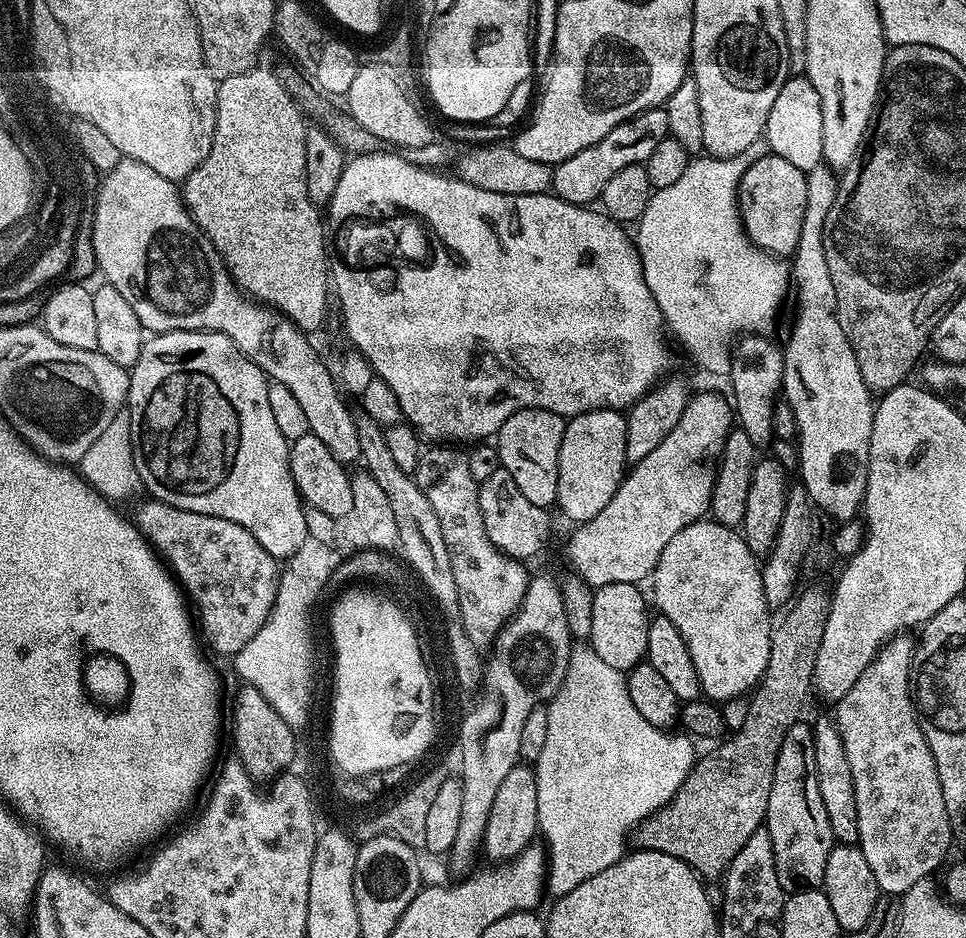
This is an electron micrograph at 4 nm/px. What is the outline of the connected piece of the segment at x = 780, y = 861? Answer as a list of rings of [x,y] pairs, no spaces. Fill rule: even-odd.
[[[801,722],[790,726],[790,730],[786,730],[786,738],[782,738],[782,750],[778,750],[778,762],[774,766],[766,831],[770,834],[770,842],[774,842],[778,882],[784,887],[785,893],[801,892],[803,888],[820,888],[824,882],[826,858],[830,858],[834,841],[830,818],[826,818],[826,806],[822,806],[822,793],[818,790],[814,770],[811,723]]]

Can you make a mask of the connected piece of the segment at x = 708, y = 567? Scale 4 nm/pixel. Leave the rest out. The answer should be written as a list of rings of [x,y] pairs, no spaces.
[[[711,518],[695,520],[690,526],[678,530],[650,577],[652,596],[656,599],[659,615],[670,618],[694,658],[694,670],[698,670],[701,693],[709,701],[735,700],[751,693],[759,684],[766,662],[770,662],[770,642],[774,620],[771,620],[766,594],[762,594],[762,574],[758,558],[746,546],[739,531],[716,523]]]

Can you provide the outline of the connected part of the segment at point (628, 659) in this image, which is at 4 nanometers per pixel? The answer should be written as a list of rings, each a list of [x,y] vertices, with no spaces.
[[[614,582],[592,592],[592,639],[590,646],[606,666],[625,674],[647,657],[646,630],[650,611],[635,584]]]

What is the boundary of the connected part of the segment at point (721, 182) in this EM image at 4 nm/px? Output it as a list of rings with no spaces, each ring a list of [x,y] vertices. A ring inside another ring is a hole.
[[[757,142],[746,146],[742,154],[734,154],[725,160],[707,154],[689,159],[678,182],[653,191],[642,218],[634,228],[634,243],[642,262],[642,274],[646,278],[646,286],[650,286],[650,294],[658,304],[665,325],[671,335],[673,332],[680,339],[689,358],[701,364],[712,376],[728,376],[732,365],[730,345],[738,334],[767,333],[767,328],[776,320],[780,303],[783,300],[785,303],[789,295],[789,265],[781,257],[754,247],[740,222],[740,179],[755,160],[765,155],[765,145]]]

